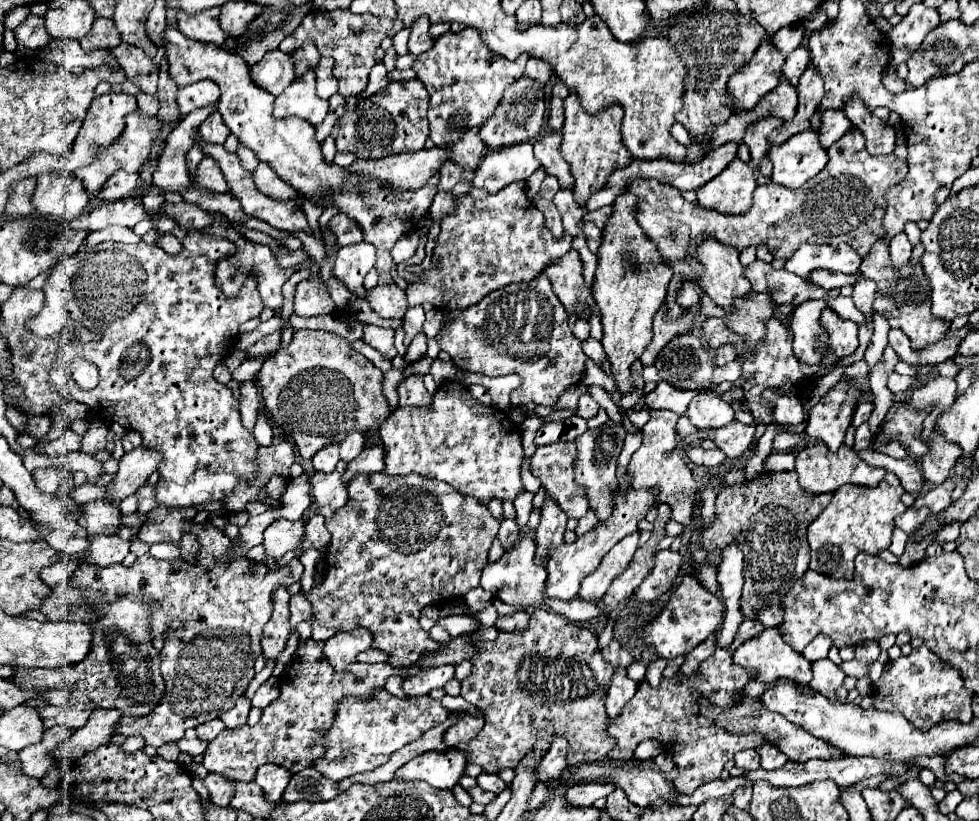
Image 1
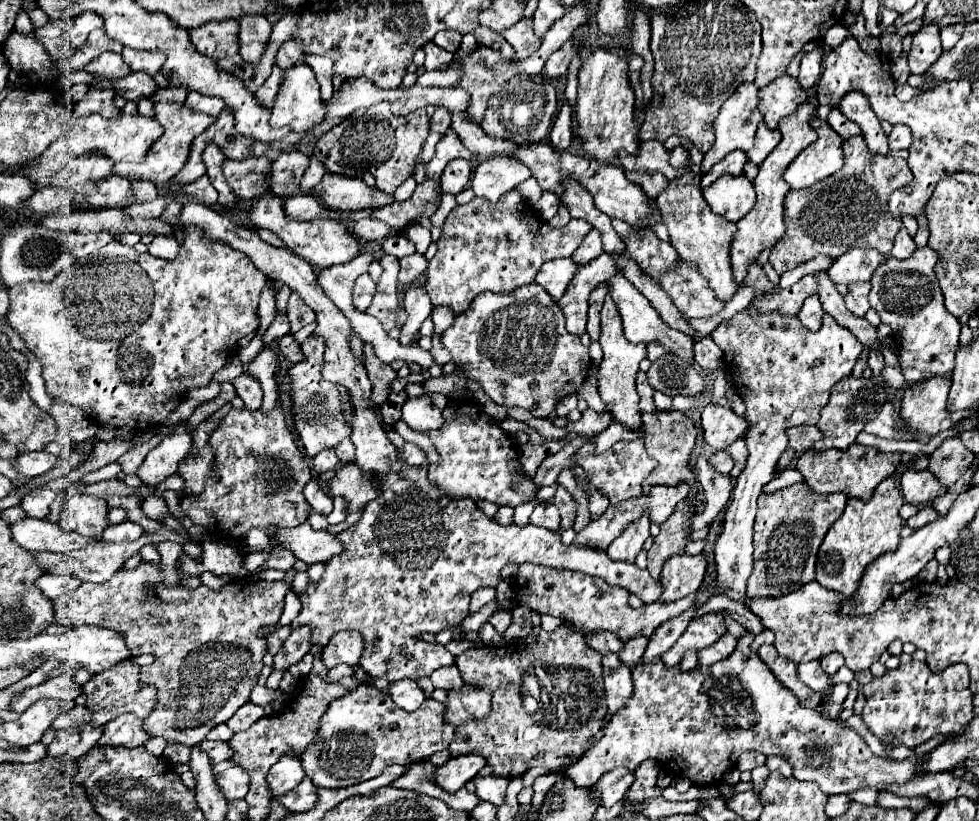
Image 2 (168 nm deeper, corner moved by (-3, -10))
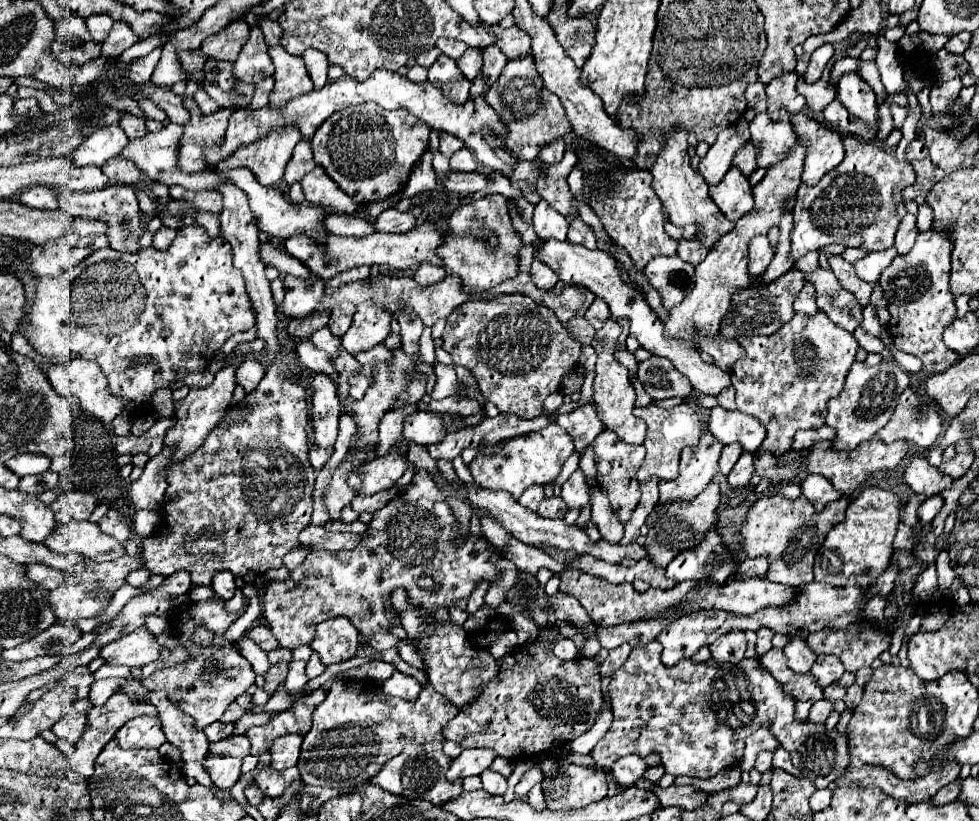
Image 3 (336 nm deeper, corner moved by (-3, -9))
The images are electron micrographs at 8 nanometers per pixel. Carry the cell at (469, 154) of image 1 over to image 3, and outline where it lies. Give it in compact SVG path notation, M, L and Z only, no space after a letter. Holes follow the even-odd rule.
M438 132L438 134L440 134L440 152L444 156L452 156L456 150L464 146L464 142L452 134L446 134L446 132Z

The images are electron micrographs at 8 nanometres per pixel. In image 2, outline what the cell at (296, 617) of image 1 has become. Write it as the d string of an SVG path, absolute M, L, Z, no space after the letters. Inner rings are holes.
M306 625L294 629L290 633L290 637L284 641L280 653L274 655L274 669L288 669L290 665L298 663L312 647L310 635L312 635L312 631Z

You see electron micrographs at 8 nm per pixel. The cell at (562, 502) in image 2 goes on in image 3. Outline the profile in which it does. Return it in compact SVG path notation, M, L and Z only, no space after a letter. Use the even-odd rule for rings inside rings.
M576 470L564 484L562 484L562 500L568 504L568 508L582 508L588 500L588 484L582 470Z

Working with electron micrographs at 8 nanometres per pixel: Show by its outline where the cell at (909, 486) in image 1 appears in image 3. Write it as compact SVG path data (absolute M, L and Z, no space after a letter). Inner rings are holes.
M914 458L910 462L910 466L904 472L904 480L906 484L924 496L934 496L940 492L940 480L942 480L942 472L936 466L930 466L926 462L926 458Z

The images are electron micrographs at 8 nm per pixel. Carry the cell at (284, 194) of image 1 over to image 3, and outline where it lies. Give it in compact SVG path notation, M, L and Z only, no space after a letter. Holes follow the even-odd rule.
M328 214L324 219L324 225L332 234L338 236L370 236L374 234L374 222L364 220L358 214Z

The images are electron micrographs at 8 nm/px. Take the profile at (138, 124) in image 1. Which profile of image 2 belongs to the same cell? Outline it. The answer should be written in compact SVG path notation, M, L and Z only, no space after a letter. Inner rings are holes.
M154 103L154 107L160 107L160 125L164 127L162 137L158 137L150 145L150 151L146 153L146 159L142 159L142 163L116 163L114 165L114 173L122 175L122 177L146 179L146 181L152 181L154 185L164 185L186 163L188 151L190 151L190 143L192 143L194 135L200 135L208 125L212 125L214 117L196 113L196 111L192 111L192 109L184 107L184 105L176 105L176 103Z

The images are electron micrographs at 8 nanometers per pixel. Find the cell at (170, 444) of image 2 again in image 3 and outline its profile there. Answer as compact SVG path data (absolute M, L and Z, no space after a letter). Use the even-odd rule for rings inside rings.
M234 352L230 358L226 358L224 366L216 372L216 378L214 378L214 382L212 382L210 386L206 386L206 388L202 388L202 390L200 390L200 388L192 388L192 390L188 392L188 396L186 396L182 402L176 404L174 416L178 418L178 422L176 422L176 426L174 426L172 430L168 430L166 440L164 440L166 446L172 446L172 444L178 446L176 454L172 456L172 464L174 464L174 462L180 462L182 458L186 458L186 454L190 454L190 452L194 452L196 448L200 448L202 442L206 440L206 436L208 436L208 434L214 430L214 426L218 424L218 420L222 420L226 408L230 406L232 392L234 392L234 388L236 388L236 370L238 370L238 366L240 366L244 360L246 360L244 354Z

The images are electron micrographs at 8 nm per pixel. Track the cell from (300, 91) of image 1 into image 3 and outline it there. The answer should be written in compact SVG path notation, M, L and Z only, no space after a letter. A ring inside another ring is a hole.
M280 44L268 50L274 62L274 90L270 94L270 104L282 106L288 100L312 92L312 80L300 56L288 54Z

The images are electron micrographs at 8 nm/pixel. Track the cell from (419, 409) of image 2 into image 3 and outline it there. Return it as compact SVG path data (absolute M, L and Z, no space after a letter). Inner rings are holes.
M418 410L406 418L402 436L414 444L430 446L446 436L446 426L438 414Z

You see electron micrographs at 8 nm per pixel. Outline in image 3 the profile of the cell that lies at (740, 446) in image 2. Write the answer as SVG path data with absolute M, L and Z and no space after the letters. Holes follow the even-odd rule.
M744 452L736 462L736 466L732 468L732 472L728 474L728 484L732 488L746 488L752 478L752 472L754 472L754 456L750 452Z

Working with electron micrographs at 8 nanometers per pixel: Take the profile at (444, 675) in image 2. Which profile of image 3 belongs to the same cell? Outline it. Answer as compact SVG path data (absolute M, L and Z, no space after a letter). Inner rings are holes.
M400 640L400 642L396 644L396 648L398 648L398 654L400 654L400 658L402 658L404 662L408 662L410 666L414 666L414 668L418 668L418 670L424 670L424 664L422 664L422 660L420 660L420 654L416 652L416 648L414 648L412 644L408 644L408 640Z

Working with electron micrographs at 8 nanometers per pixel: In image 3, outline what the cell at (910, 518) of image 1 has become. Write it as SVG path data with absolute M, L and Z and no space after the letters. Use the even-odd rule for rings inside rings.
M936 494L934 498L926 498L926 502L918 508L920 520L922 520L922 522L926 522L926 524L930 524L930 522L934 520L934 516L942 510L942 504L944 504L944 500L942 500L942 496L940 496L940 494Z

